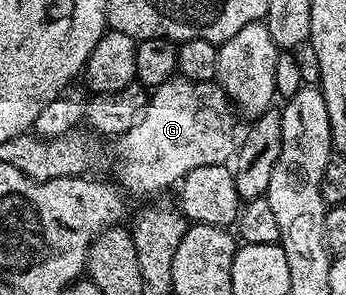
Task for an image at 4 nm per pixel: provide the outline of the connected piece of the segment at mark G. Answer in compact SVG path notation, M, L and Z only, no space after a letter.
M176 76L154 87L141 120L116 139L118 185L129 196L147 196L174 187L195 168L228 163L237 149L234 117L230 99L216 83Z

